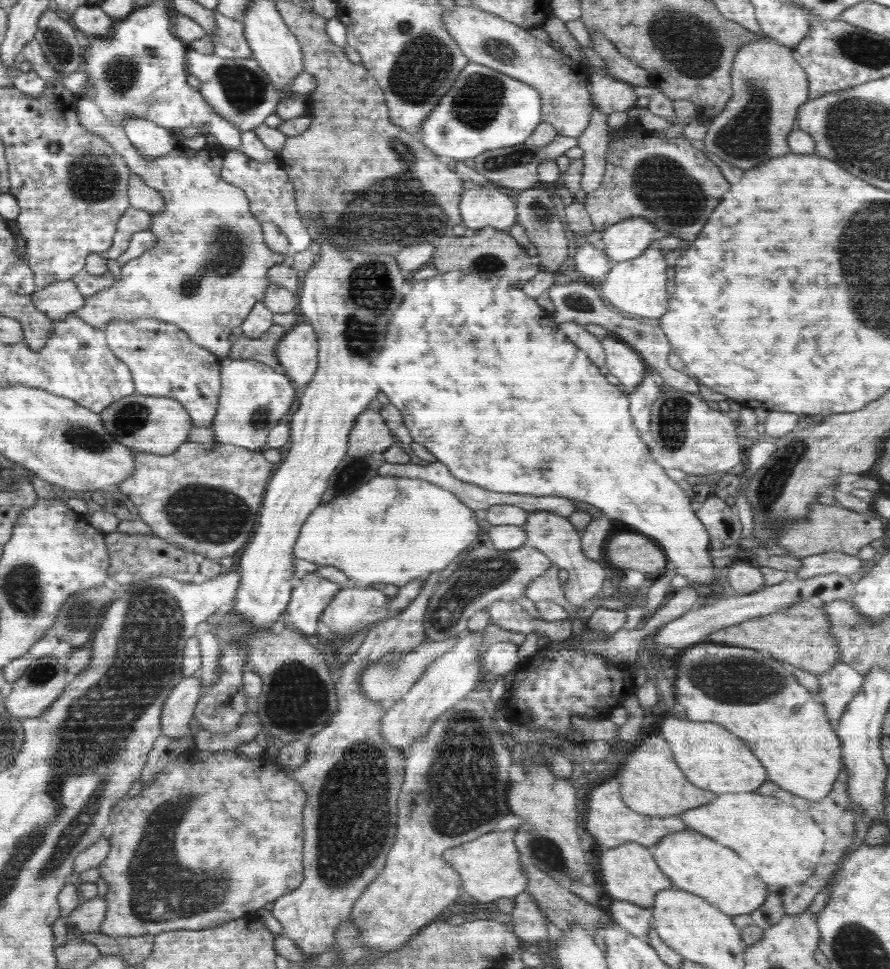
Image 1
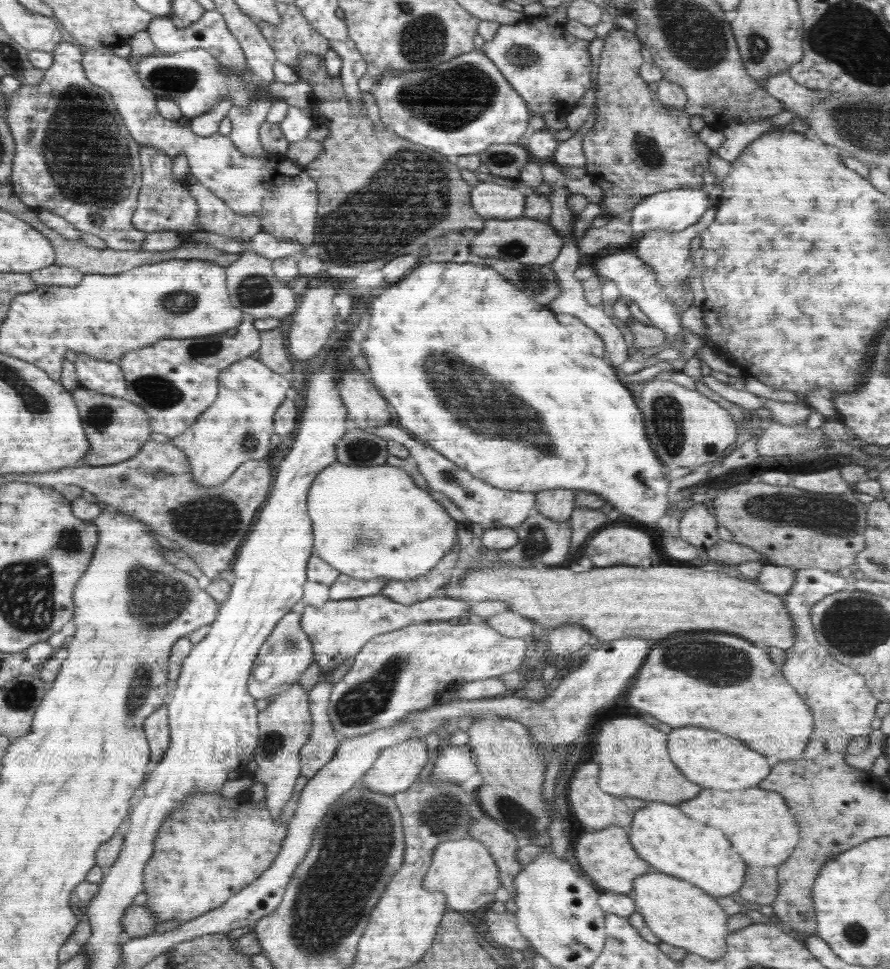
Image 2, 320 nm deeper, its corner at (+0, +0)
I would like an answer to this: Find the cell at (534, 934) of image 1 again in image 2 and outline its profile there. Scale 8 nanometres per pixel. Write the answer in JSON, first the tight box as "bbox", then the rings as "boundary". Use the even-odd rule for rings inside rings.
{"bbox":[486,900,531,951],"boundary":[[[494,900],[492,907],[486,912],[488,932],[499,947],[522,951],[531,944],[518,930],[516,915],[508,911],[504,905],[502,901]]]}

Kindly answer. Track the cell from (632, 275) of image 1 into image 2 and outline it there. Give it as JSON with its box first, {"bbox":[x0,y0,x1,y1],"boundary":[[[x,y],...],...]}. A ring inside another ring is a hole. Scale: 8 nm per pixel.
{"bbox":[632,207,716,289],"boundary":[[[709,207],[698,222],[687,226],[679,231],[665,231],[664,229],[653,230],[632,246],[632,251],[636,254],[638,260],[642,260],[646,266],[651,266],[656,276],[656,284],[667,288],[674,289],[683,286],[692,271],[692,258],[690,258],[690,243],[693,238],[701,236],[702,233],[714,222],[716,216],[716,207]]]}

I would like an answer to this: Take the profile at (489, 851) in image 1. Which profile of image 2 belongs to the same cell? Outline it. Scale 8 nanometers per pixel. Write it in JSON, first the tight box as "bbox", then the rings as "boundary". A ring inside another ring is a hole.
{"bbox":[424,837,501,911],"boundary":[[[467,837],[446,841],[433,852],[433,864],[424,878],[424,888],[430,892],[441,892],[454,911],[474,911],[484,904],[494,902],[494,894],[501,887],[498,867],[489,850],[481,842]]]}

